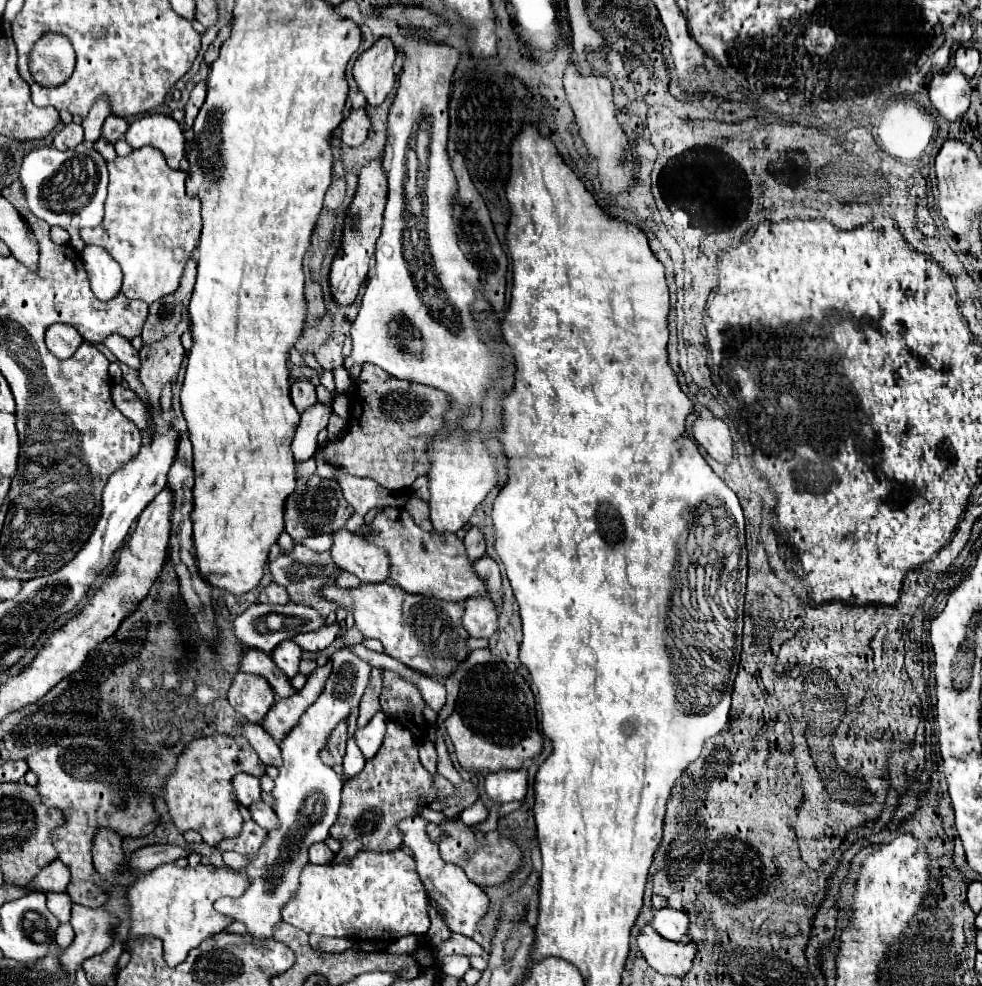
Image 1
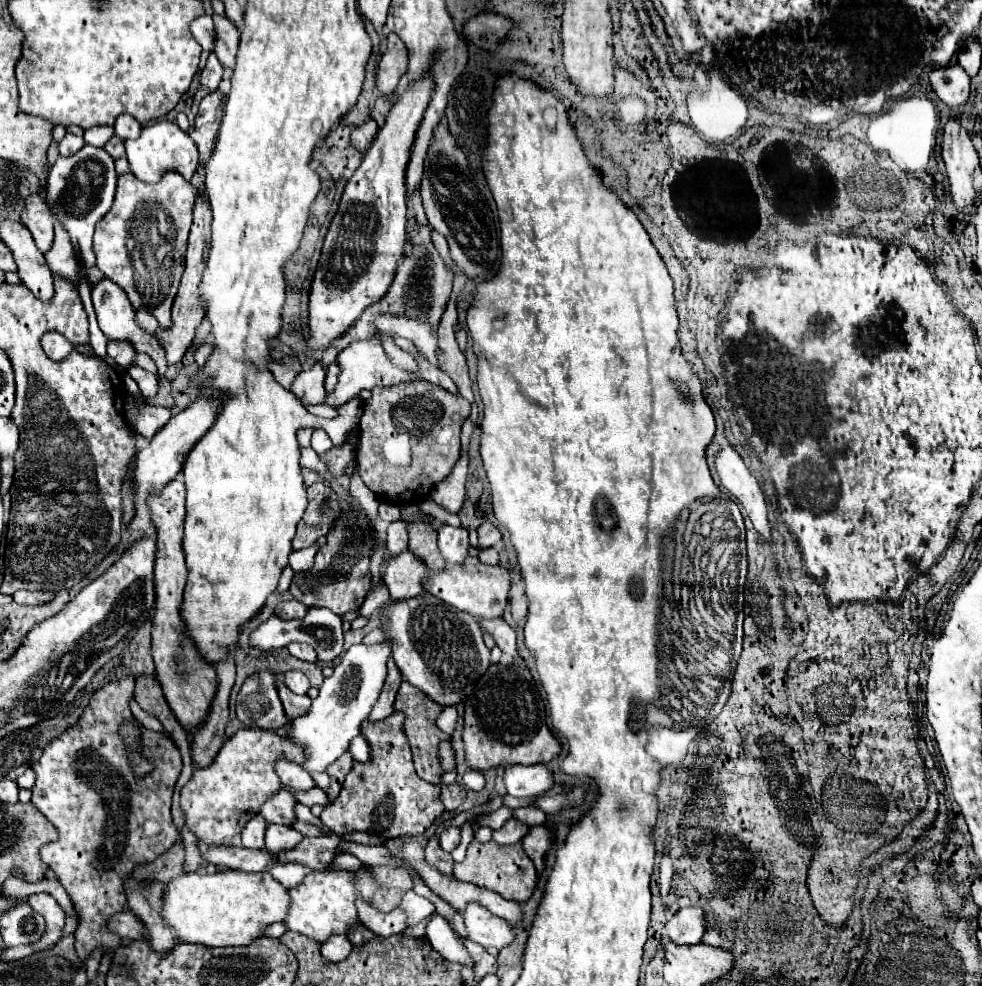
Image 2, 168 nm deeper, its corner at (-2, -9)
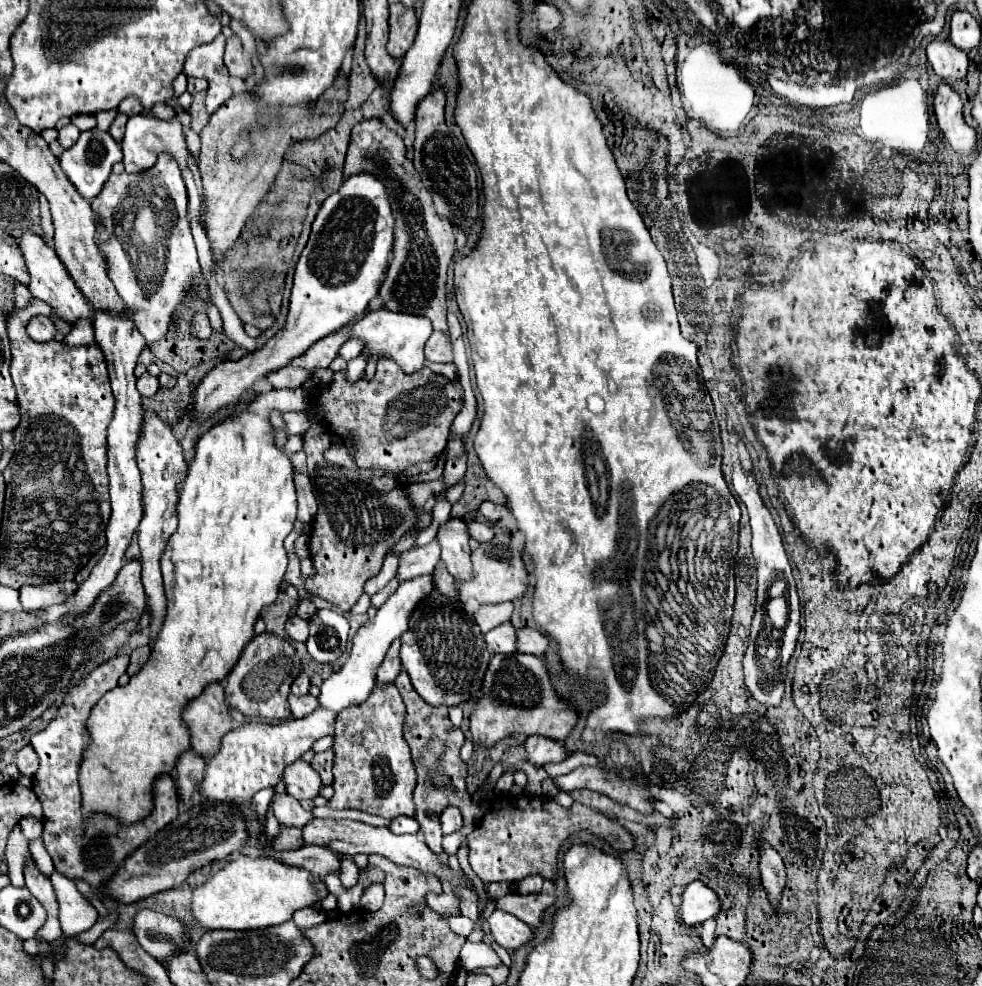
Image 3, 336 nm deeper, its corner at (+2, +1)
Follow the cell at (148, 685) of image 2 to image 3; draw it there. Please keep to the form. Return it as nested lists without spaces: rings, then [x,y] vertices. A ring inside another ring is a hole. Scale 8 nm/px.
[[[140,646],[140,648],[136,648],[132,654],[130,654],[130,666],[128,666],[128,676],[134,676],[134,674],[138,674],[144,666],[146,666],[146,662],[148,662],[148,658],[150,658],[150,646]]]

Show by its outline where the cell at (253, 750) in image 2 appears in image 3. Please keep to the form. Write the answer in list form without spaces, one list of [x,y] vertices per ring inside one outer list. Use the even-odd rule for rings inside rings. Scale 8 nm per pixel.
[[[314,710],[302,720],[284,720],[280,724],[266,722],[246,722],[240,728],[230,730],[214,754],[206,762],[206,774],[200,784],[200,794],[212,802],[232,802],[232,794],[240,794],[242,800],[252,798],[262,788],[276,788],[280,782],[280,772],[286,764],[296,762],[304,752],[312,750],[312,744],[332,734],[336,716],[332,712]]]

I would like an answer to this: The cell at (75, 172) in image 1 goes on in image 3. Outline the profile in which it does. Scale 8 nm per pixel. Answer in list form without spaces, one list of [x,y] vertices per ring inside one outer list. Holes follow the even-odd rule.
[[[94,128],[94,130],[82,132],[78,142],[72,148],[62,152],[60,168],[64,170],[68,180],[74,184],[74,188],[80,192],[80,196],[86,198],[88,202],[92,202],[102,192],[104,182],[112,174],[112,164],[120,162],[120,160],[122,160],[120,144],[116,140],[112,140],[112,136],[108,132],[100,132]]]

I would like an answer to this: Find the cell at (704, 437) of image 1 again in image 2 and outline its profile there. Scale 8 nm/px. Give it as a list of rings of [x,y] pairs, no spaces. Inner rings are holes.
[[[732,446],[722,448],[722,452],[716,458],[716,468],[722,478],[724,490],[734,496],[744,510],[748,512],[756,532],[770,542],[772,540],[772,528],[768,522],[768,512],[766,512],[766,502],[762,488],[754,474],[748,470],[744,460],[738,456],[738,452]]]

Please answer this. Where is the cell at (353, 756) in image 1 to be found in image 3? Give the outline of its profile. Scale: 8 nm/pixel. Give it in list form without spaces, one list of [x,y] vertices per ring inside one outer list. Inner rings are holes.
[[[420,576],[416,580],[408,580],[404,584],[398,586],[398,590],[388,598],[388,602],[378,608],[376,616],[370,618],[354,636],[352,640],[352,652],[348,656],[348,660],[342,664],[342,668],[338,672],[334,672],[328,680],[324,680],[324,684],[320,686],[320,694],[318,694],[318,704],[324,710],[332,710],[334,714],[338,714],[340,710],[348,708],[348,706],[356,706],[368,700],[368,696],[374,690],[376,684],[376,672],[386,656],[388,646],[402,636],[402,632],[408,630],[408,616],[412,612],[412,608],[416,608],[416,604],[428,596],[428,592],[432,592],[432,576]]]

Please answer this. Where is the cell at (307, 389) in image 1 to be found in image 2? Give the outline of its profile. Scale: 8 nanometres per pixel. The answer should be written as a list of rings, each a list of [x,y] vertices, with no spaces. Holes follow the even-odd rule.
[[[318,358],[316,362],[312,362],[310,366],[306,366],[292,382],[290,390],[300,396],[302,400],[310,402],[310,404],[322,404],[326,398],[326,390],[324,390],[324,378],[326,378],[326,368],[322,364],[322,360]]]

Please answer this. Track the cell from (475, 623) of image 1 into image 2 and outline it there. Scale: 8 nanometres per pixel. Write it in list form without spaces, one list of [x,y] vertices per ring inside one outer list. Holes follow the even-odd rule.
[[[504,618],[494,620],[480,620],[480,626],[490,632],[498,644],[498,648],[508,656],[518,656],[518,644],[516,644],[516,632],[510,628]]]

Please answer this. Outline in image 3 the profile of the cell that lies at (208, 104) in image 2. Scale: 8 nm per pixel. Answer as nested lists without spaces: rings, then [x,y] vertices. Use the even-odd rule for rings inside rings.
[[[218,34],[212,42],[194,48],[184,64],[184,71],[188,76],[208,78],[210,86],[204,106],[210,114],[216,112],[220,104],[232,96],[232,88],[228,82],[228,68],[224,64],[224,44],[226,38]]]

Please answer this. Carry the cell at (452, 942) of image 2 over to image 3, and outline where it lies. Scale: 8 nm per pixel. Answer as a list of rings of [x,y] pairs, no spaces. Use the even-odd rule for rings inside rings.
[[[466,940],[460,950],[460,962],[462,962],[464,970],[474,970],[478,966],[498,966],[500,958],[486,942]]]

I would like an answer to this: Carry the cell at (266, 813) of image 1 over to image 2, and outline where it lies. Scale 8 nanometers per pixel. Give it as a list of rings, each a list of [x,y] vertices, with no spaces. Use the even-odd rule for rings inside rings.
[[[270,824],[266,830],[266,848],[270,852],[280,852],[280,850],[290,850],[292,846],[302,842],[302,834],[296,832],[290,826],[282,824]]]

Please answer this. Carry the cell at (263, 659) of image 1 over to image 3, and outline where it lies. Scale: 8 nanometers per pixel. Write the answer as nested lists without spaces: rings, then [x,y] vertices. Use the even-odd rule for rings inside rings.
[[[290,694],[288,696],[288,704],[290,704],[290,710],[292,710],[294,718],[306,716],[312,710],[316,710],[316,698],[310,696],[310,694],[306,694],[306,696],[294,696],[294,694]]]

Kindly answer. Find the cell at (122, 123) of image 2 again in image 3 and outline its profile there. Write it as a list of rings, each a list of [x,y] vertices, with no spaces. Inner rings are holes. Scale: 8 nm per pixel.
[[[128,98],[124,100],[120,106],[118,106],[118,114],[126,114],[126,116],[134,116],[134,114],[140,114],[142,112],[142,104],[134,98]]]

